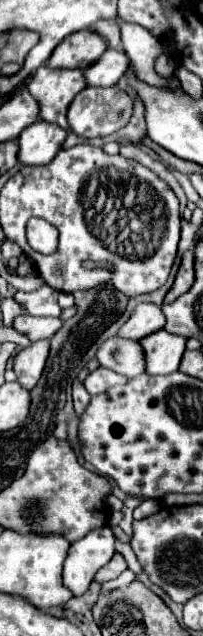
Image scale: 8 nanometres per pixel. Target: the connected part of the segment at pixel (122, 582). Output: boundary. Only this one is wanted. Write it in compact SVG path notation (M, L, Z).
M124 570L118 578L114 578L112 582L104 582L102 584L102 590L104 592L110 592L110 590L118 590L118 588L126 588L130 582L134 582L136 580L136 576L134 576L134 572L132 570Z

